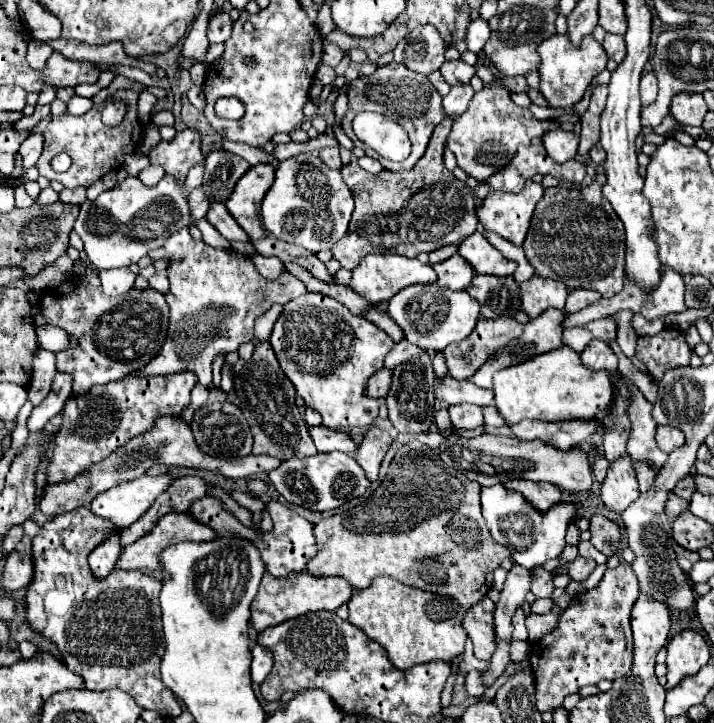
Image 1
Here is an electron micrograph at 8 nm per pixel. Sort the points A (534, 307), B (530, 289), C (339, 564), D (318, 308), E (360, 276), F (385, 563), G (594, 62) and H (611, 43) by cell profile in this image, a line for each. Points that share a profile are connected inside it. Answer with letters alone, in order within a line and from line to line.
A B
C F
D
E
G
H

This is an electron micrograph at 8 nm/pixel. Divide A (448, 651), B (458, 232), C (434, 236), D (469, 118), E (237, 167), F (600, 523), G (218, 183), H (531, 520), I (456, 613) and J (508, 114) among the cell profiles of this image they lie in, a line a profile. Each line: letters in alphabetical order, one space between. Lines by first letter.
A I
B C
D J
E G
F
H

